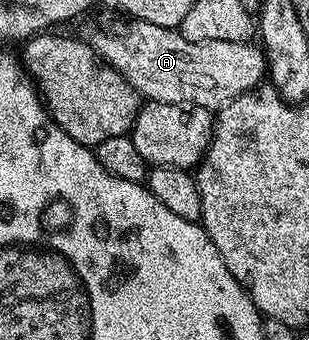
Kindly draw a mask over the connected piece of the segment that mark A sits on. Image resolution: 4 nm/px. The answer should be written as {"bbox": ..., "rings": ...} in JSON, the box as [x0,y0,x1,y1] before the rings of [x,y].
{"bbox":[90,21,265,112],"rings":[[[133,21],[131,25],[129,30],[121,34],[96,30],[90,37],[90,44],[104,61],[109,62],[136,89],[141,99],[175,106],[200,106],[204,110],[216,112],[265,81],[263,49],[259,45],[252,46],[251,41],[191,42],[176,28],[162,28],[158,24],[138,21]]]}

